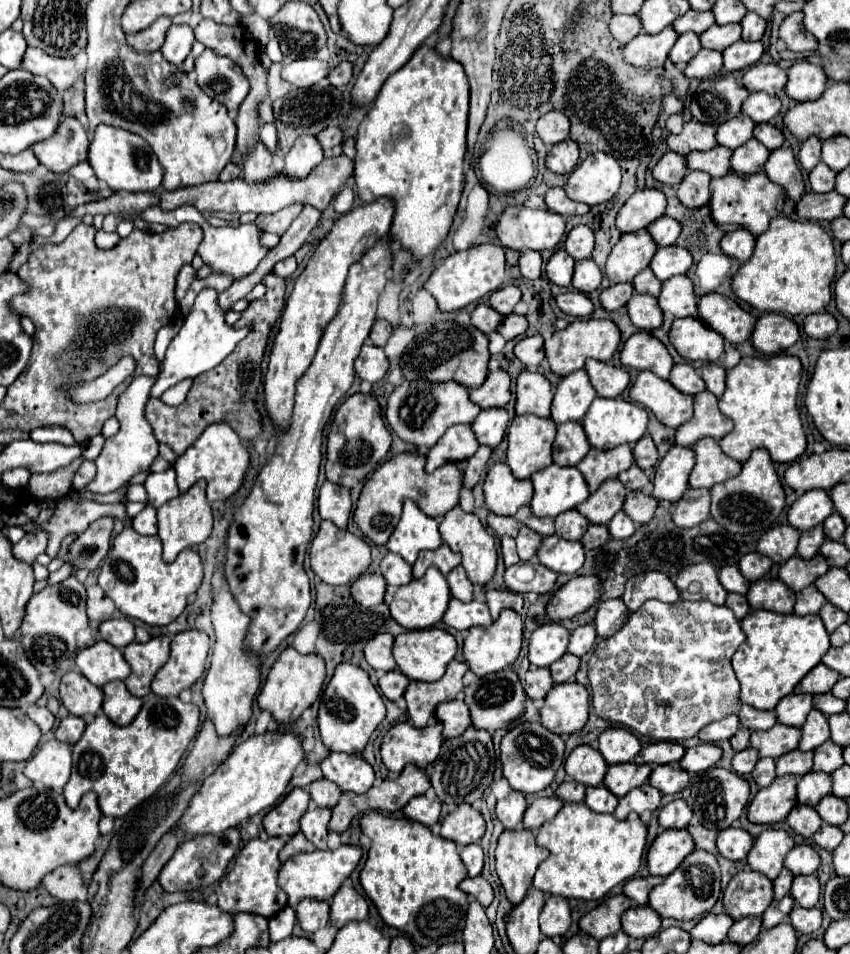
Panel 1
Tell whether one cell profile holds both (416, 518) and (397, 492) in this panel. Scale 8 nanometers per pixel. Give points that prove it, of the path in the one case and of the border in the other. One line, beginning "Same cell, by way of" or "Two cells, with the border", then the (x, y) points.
Two cells, with the border (386, 545), (393, 530), (399, 523), (406, 499), (416, 502), (427, 516), (436, 518)

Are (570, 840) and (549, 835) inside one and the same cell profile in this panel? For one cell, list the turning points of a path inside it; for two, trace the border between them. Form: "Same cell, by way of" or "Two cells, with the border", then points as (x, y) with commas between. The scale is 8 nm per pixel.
Same cell, by way of (559, 829)

